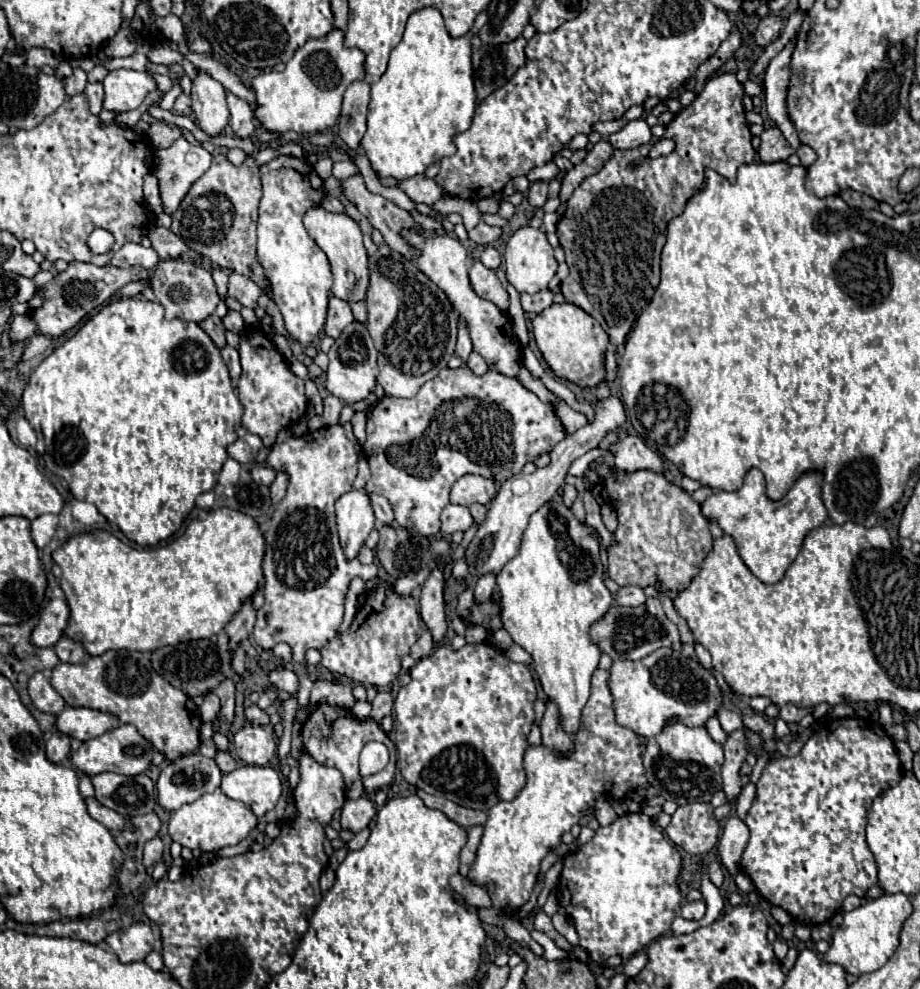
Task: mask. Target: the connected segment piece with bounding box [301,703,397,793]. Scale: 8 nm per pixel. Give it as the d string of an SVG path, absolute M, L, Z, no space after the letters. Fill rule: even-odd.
M323 703L323 705L317 705L317 709L315 709L315 711L309 715L309 719L305 721L301 737L303 737L303 747L305 747L305 751L307 751L317 763L321 763L321 765L325 765L325 767L339 769L341 775L343 775L343 779L345 779L345 785L347 785L347 787L351 787L353 781L361 779L365 791L367 791L367 793L373 793L373 791L381 789L383 785L389 785L391 779L393 779L397 749L395 749L395 745L391 743L391 739L385 735L385 731L383 731L375 721L359 723L359 721L353 719L351 711L347 711L347 709L335 709L335 707ZM369 741L381 741L383 745L387 745L387 749L389 749L389 753L391 753L391 761L389 761L389 765L387 765L383 771L379 771L379 773L375 773L375 775L369 775L369 777L361 777L361 773L359 773L359 753L361 753L361 749L365 747L365 743L369 743Z

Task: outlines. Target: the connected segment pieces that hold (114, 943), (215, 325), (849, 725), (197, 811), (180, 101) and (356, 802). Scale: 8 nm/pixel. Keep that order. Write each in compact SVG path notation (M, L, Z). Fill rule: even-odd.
M133 923L131 927L127 927L127 931L109 935L105 943L111 947L111 951L119 957L121 963L133 963L143 961L153 951L155 937L149 925Z
M211 315L211 317L207 317L203 323L199 323L201 325L201 329L213 339L213 343L219 347L219 349L223 349L225 345L227 345L227 341L225 341L225 327L223 327L223 323L215 317L215 315Z
M835 719L831 723L827 723L825 727L821 727L815 735L811 735L807 739L807 743L803 745L803 749L799 751L799 755L795 757L783 757L783 755L777 755L773 757L767 767L763 769L761 773L761 779L757 781L757 795L755 795L755 801L747 813L747 819L745 819L745 825L749 827L751 831L751 839L743 851L743 859L741 859L741 869L745 869L745 873L751 877L755 889L771 903L771 905L777 905L777 907L783 907L789 915L793 915L795 921L803 923L803 925L819 925L819 923L825 923L827 919L831 919L839 909L841 909L841 903L847 895L855 893L859 897L865 897L865 891L877 883L877 865L875 865L875 859L873 859L873 853L869 851L869 845L865 841L865 827L867 827L867 815L869 815L869 809L873 805L873 801L883 795L887 789L895 787L903 777L903 767L901 767L901 761L899 761L899 755L897 755L897 749L895 749L895 743L891 741L891 737L885 733L885 729L873 721L873 719Z
M219 787L213 793L201 795L197 801L183 805L179 811L171 813L169 819L169 835L173 841L181 843L189 849L201 849L201 851L217 851L221 847L237 845L243 841L255 827L259 819L257 815L241 801L229 799Z
M181 93L175 101L175 107L173 107L173 113L175 115L191 115L191 101L185 93Z
M359 797L359 799L349 799L343 805L341 811L341 827L353 833L359 833L361 829L365 829L369 825L369 821L375 817L377 809L375 805L367 799L367 797Z

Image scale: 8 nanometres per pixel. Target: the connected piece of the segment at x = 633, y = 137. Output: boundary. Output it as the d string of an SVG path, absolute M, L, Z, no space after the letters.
M645 119L629 121L619 133L609 135L609 143L615 149L635 149L639 145L645 145L651 141L651 129L645 123Z

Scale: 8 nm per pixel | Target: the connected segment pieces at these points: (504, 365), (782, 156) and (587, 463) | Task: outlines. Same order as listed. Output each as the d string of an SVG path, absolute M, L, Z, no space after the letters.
M403 231L403 237L417 249L421 249L421 257L417 259L417 267L421 273L425 273L441 291L445 291L447 299L451 301L457 319L463 321L469 329L469 337L473 341L473 351L479 353L491 371L501 373L505 377L515 377L519 375L519 367L521 367L521 343L515 335L513 323L509 321L509 315L505 311L501 311L495 303L481 299L471 283L469 283L469 275L467 275L467 251L465 247L459 243L459 239L455 237L447 237L447 235L435 235L435 233L425 233L425 235L417 235L413 231Z
M767 127L761 133L761 147L757 151L759 159L763 163L777 163L777 161L785 161L791 155L791 147L785 141L785 137L781 135L781 131L777 127Z
M593 449L593 451L589 451L589 453L585 453L583 457L579 457L579 459L575 459L573 461L573 465L569 467L569 475L575 475L575 477L581 477L595 461L599 461L599 459L607 459L607 457L611 457L611 453L609 451L601 451L601 449Z

